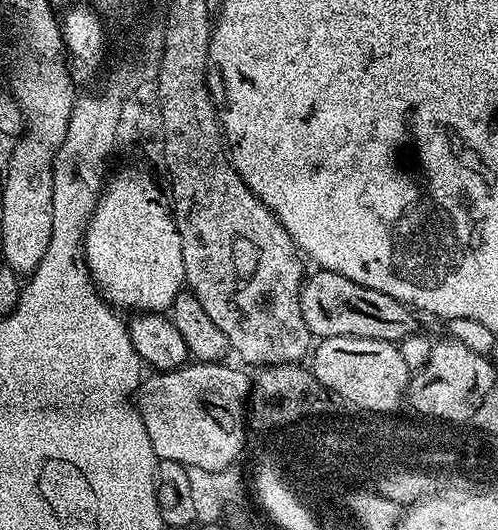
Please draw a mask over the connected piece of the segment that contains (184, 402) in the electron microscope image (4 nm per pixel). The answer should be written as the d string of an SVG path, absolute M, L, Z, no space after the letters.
M189 362L173 371L152 373L143 380L138 392L138 410L146 425L146 433L150 433L150 445L154 445L157 460L176 461L186 468L197 467L206 470L227 470L237 462L236 458L246 451L246 435L244 439L244 419L246 423L246 407L244 398L250 391L250 379L236 367L228 367L227 362L202 363Z

